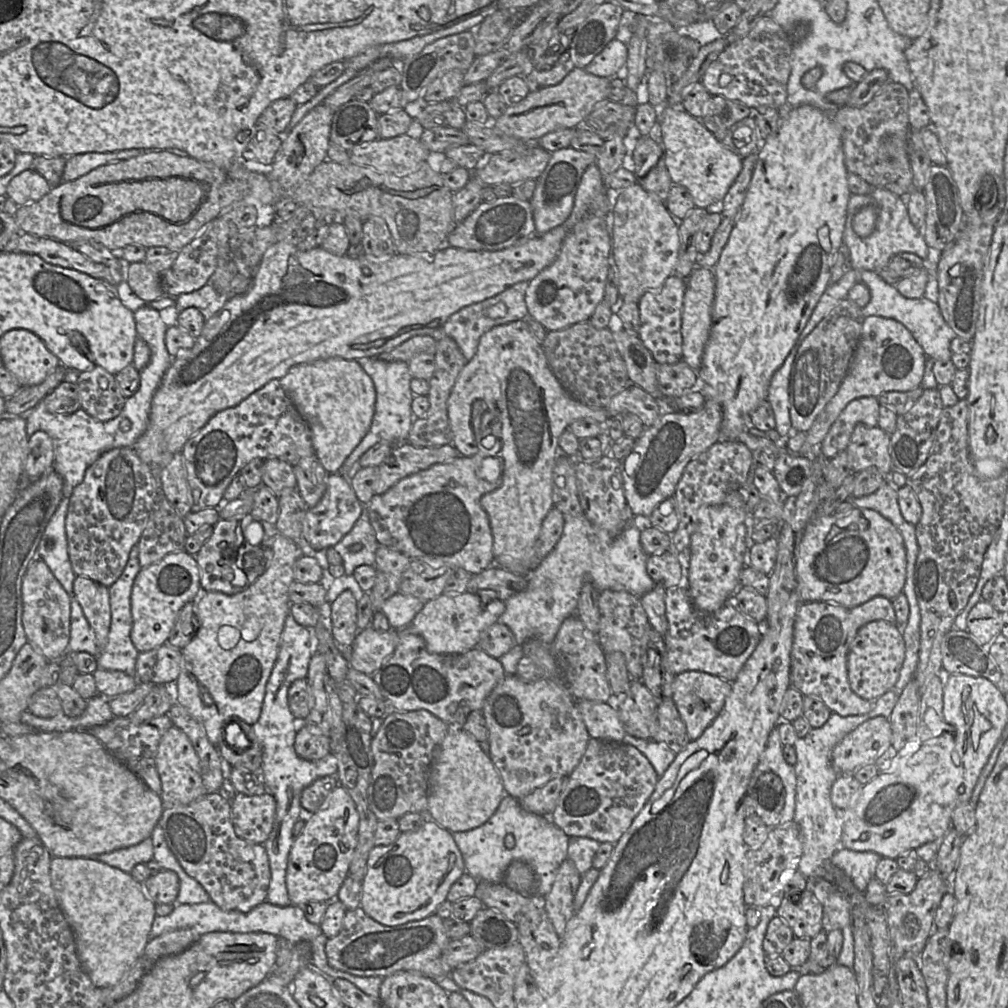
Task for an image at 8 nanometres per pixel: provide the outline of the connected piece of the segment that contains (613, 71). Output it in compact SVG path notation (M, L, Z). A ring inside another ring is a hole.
M615 38L584 69L596 76L612 78L625 69L627 57L628 46Z

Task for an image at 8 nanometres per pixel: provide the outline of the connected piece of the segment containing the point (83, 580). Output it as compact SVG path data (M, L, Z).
M76 576L73 594L95 635L100 653L107 643L111 622L108 587L87 577Z

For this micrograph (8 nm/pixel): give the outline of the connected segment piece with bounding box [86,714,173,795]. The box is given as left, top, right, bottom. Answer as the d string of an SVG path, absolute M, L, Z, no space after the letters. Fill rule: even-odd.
M163 714L140 724L134 724L129 716L124 716L114 717L109 722L93 726L86 731L97 738L113 756L124 763L148 788L160 795L162 787L155 758L162 736L172 725L168 714Z

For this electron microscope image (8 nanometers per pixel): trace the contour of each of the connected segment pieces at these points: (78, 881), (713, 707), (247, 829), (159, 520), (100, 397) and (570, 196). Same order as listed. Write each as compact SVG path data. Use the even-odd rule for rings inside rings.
M53 857L50 877L59 907L74 934L82 969L98 988L116 985L150 939L156 903L130 873L89 858Z
M690 671L676 676L672 699L692 742L700 741L714 726L733 693L733 684L705 672Z
M268 792L253 796L237 793L230 803L231 821L236 835L250 843L263 844L273 828L275 798Z
M159 491L137 543L141 568L158 562L169 553L184 550L187 535L184 518Z
M97 366L90 371L75 374L80 405L98 421L109 421L117 417L125 404L115 375Z
M571 146L551 153L545 170L536 179L536 187L529 200L533 211L536 234L544 234L566 221L573 209L574 198L581 177L586 168L591 164L596 164L596 161L597 155L576 150Z

